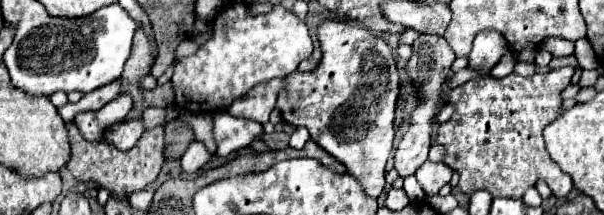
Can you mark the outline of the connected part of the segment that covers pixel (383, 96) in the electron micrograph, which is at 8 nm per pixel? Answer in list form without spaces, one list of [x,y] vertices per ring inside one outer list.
[[[332,18],[324,20],[316,34],[322,48],[320,64],[310,72],[288,74],[276,108],[286,124],[308,128],[312,140],[336,156],[364,186],[366,196],[378,198],[386,184],[384,166],[392,152],[394,110],[400,92],[394,50],[370,30]]]

